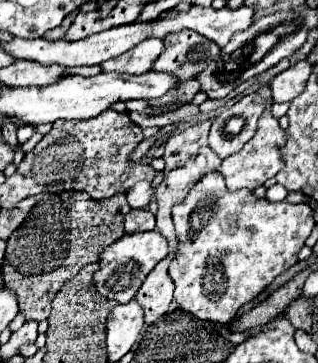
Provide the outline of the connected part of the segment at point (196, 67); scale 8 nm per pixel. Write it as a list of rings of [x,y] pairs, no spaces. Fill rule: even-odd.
[[[182,29],[182,31],[176,31],[176,33],[168,33],[164,37],[164,51],[162,55],[154,61],[152,65],[152,71],[156,73],[170,73],[170,75],[176,75],[178,81],[176,85],[170,89],[170,93],[166,93],[164,97],[158,97],[158,99],[144,99],[148,103],[148,109],[150,109],[150,115],[162,115],[166,113],[166,105],[170,103],[190,103],[192,97],[200,91],[200,81],[198,81],[198,73],[206,67],[206,63],[214,57],[218,57],[220,49],[212,43],[212,41],[206,41],[204,37],[198,37],[198,33],[194,31],[188,31],[188,29]]]

